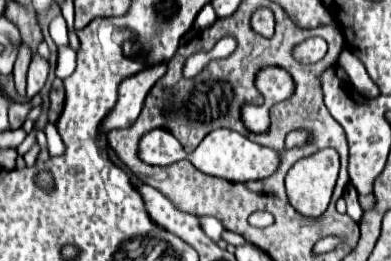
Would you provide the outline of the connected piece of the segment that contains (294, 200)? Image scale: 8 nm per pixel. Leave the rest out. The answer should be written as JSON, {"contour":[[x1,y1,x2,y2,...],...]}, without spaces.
{"contour":[[321,149,305,159,299,159,287,173,285,177,285,187,287,187,287,197,289,203,305,217,319,217,325,213,329,199,332,197,333,181,337,173,337,164,340,159,337,151,333,149]]}

